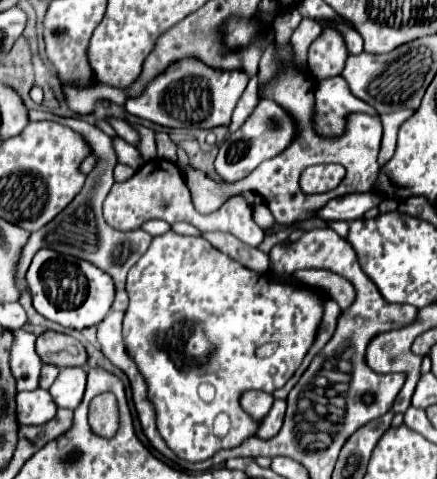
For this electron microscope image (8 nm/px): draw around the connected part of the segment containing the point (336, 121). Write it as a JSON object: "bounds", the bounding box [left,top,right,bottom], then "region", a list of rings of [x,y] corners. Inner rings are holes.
{"bounds":[313,77,377,137],"region":[[[329,77],[317,83],[313,119],[317,121],[315,129],[319,135],[341,137],[345,133],[347,117],[351,113],[377,115],[376,110],[369,107],[369,103],[357,99],[349,91],[345,79]]]}

